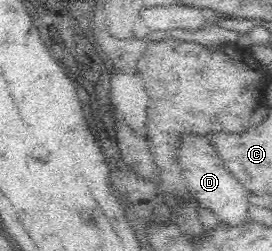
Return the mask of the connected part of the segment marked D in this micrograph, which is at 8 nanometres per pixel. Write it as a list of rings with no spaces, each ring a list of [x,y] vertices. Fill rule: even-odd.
[[[183,133],[179,138],[175,160],[180,163],[185,184],[200,209],[207,208],[216,215],[221,224],[228,226],[242,226],[248,222],[253,213],[249,203],[250,192],[230,174],[207,137]]]

